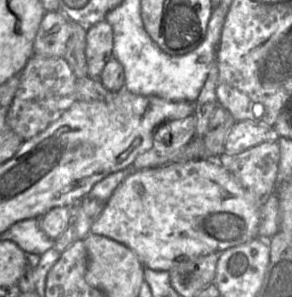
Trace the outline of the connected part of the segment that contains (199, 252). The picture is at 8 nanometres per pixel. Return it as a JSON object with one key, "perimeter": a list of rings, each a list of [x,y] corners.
{"perimeter":[[[195,160],[169,163],[161,167],[132,170],[106,202],[102,213],[91,226],[90,233],[108,237],[125,245],[135,253],[144,267],[154,271],[168,272],[173,267],[185,261],[211,253],[221,253],[226,249],[252,241],[258,237],[259,223],[260,208],[254,203],[253,197],[241,186],[229,171],[223,168],[217,160]]]}

